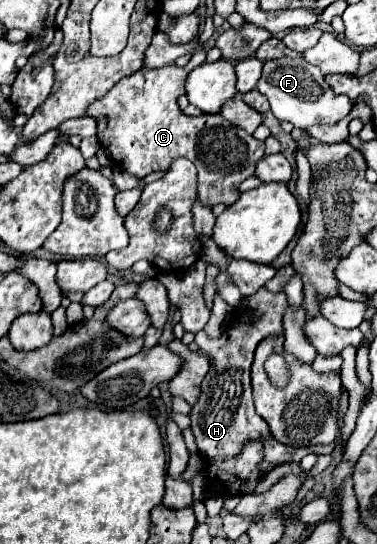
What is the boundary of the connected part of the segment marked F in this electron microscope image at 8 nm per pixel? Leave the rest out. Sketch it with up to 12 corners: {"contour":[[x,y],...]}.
{"contour":[[302,57],[264,61],[256,89],[298,129],[352,111]]}

